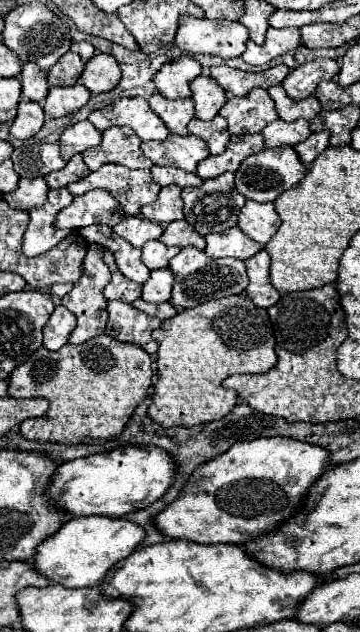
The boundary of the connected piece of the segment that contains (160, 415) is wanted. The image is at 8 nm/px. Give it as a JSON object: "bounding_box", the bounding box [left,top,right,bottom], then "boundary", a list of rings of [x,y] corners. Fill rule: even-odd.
{"bounding_box":[148,293,278,427],"boundary":[[[244,293],[232,295],[226,299],[206,301],[194,309],[184,309],[172,319],[166,319],[158,331],[152,333],[154,341],[158,341],[158,383],[152,395],[152,403],[148,407],[148,415],[164,427],[192,427],[206,421],[216,421],[226,417],[236,401],[238,393],[232,389],[224,389],[222,381],[230,375],[238,373],[266,373],[278,361],[274,353],[274,331],[264,309],[258,309]]]}

